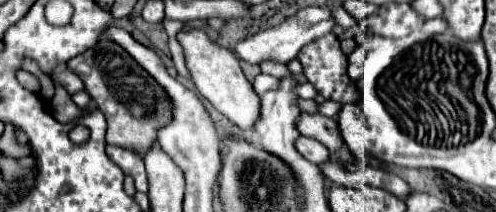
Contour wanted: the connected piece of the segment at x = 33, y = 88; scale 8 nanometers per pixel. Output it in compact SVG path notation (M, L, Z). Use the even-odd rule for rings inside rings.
M23 69L16 72L16 78L24 88L31 92L38 92L41 88L38 79Z

